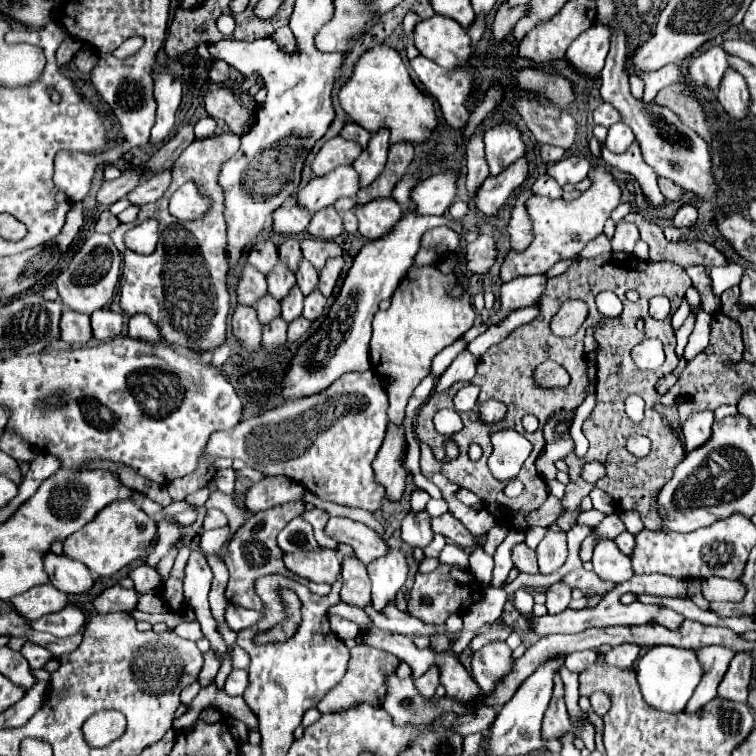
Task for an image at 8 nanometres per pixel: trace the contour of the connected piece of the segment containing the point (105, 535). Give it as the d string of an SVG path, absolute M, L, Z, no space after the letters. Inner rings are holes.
M118 500L110 508L102 508L98 516L86 524L86 528L70 534L64 540L64 554L88 566L90 572L110 576L130 564L136 558L144 558L156 538L156 520L146 516L142 508L132 500Z

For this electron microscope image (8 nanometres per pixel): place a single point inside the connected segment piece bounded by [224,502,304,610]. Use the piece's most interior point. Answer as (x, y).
(253, 552)

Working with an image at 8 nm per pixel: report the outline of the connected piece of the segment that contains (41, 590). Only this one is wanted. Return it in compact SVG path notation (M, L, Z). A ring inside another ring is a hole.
M40 584L14 596L10 602L22 616L34 622L40 616L62 610L68 602L68 594L58 592L58 588L54 588L52 584Z

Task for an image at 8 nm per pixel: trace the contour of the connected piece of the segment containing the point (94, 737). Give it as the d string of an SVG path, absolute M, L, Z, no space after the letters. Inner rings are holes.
M116 710L98 712L98 714L90 716L84 722L84 726L82 726L84 740L92 748L104 748L110 742L114 742L118 736L122 736L124 722L126 722L126 718L120 712L116 712Z

